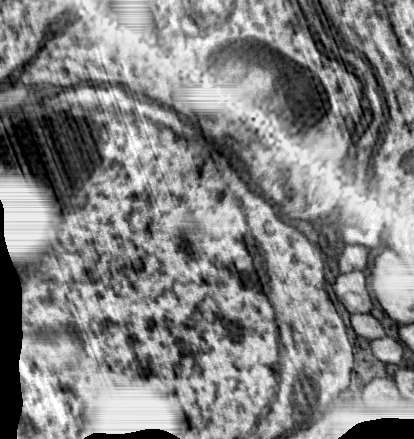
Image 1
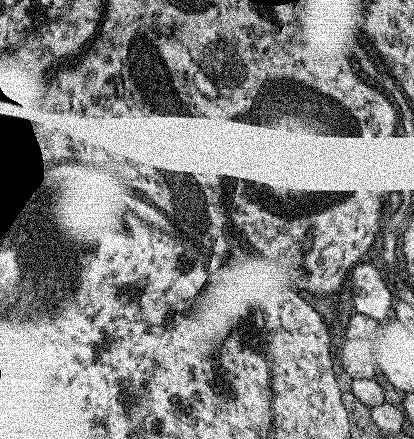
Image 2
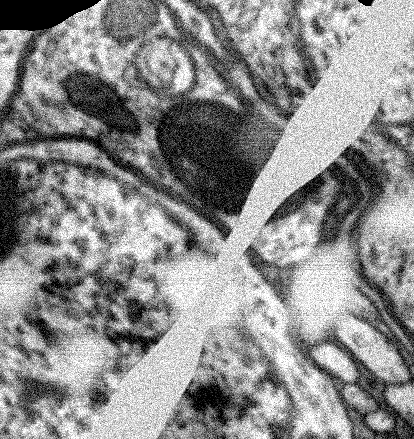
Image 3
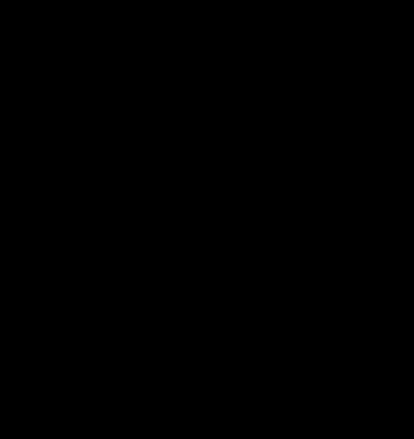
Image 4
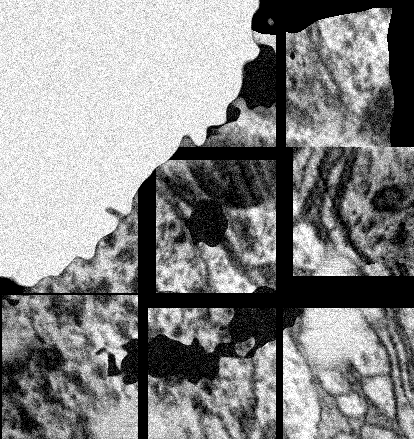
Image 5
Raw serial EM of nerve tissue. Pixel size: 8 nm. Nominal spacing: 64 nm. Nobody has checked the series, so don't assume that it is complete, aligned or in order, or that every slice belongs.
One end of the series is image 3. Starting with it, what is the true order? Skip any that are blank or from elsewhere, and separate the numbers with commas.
3, 5, 1, 2

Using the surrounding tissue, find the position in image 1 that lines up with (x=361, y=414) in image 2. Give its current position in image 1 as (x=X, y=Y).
(x=363, y=349)

